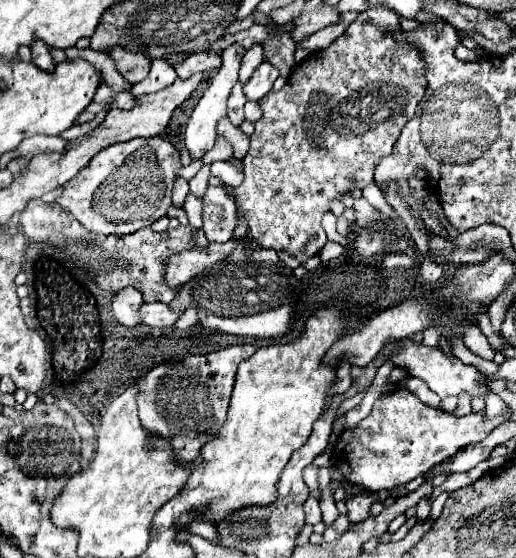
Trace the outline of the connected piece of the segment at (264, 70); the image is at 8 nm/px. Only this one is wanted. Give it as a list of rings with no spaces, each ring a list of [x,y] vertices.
[[[263,61],[249,78],[249,84],[245,84],[245,98],[247,100],[261,100],[273,86],[273,82],[279,77],[279,72]]]

